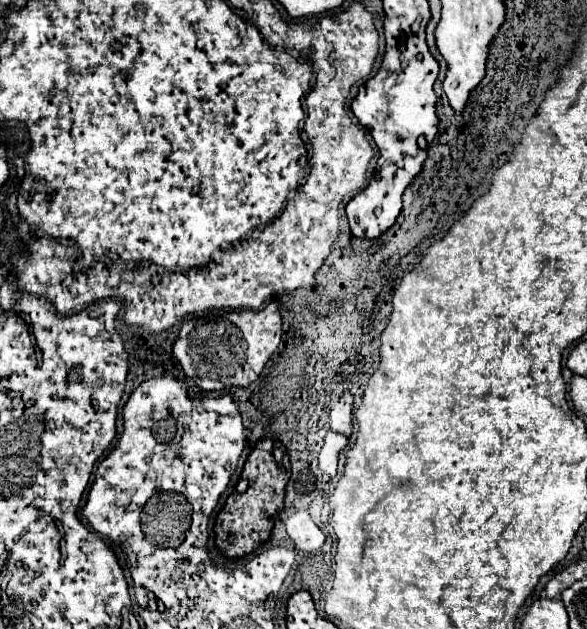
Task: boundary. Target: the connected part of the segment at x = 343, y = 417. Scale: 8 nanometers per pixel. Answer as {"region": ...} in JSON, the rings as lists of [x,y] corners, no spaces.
{"region":[[[336,404],[330,410],[330,428],[338,434],[350,436],[352,432],[352,406],[350,404]]]}

